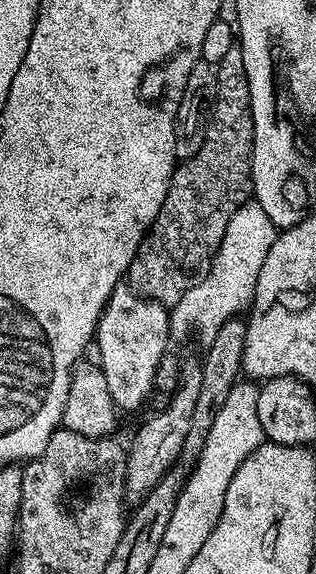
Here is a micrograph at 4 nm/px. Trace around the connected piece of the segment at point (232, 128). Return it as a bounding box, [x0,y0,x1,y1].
[128,46,254,306]

